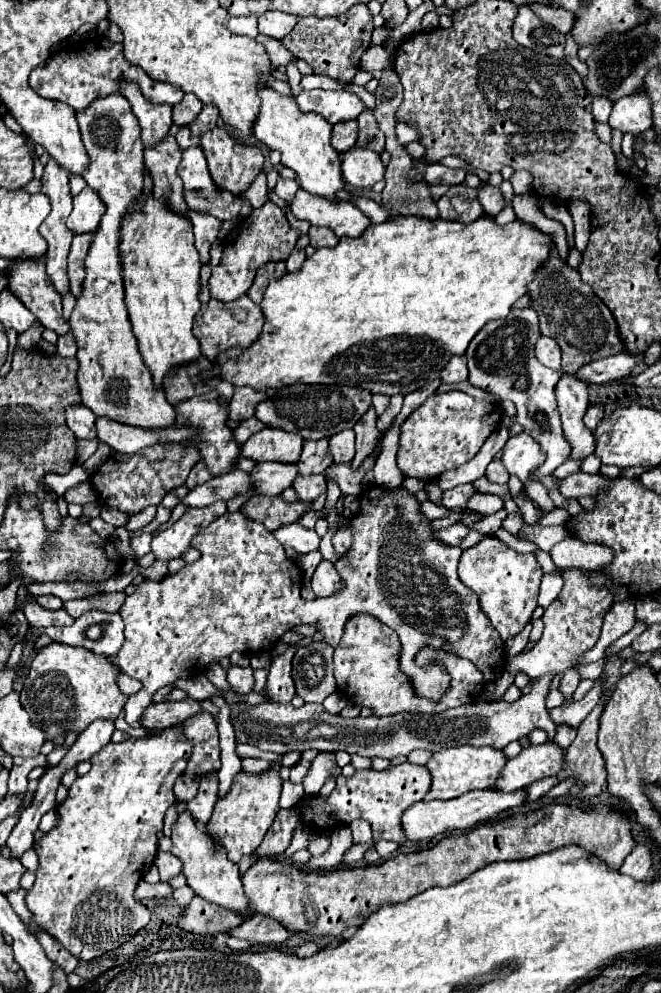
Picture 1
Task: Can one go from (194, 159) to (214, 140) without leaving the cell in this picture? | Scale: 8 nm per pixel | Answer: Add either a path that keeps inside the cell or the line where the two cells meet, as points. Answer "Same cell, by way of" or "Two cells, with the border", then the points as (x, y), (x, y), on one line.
Two cells, with the border (200, 146), (205, 154), (209, 173), (217, 189), (241, 196)

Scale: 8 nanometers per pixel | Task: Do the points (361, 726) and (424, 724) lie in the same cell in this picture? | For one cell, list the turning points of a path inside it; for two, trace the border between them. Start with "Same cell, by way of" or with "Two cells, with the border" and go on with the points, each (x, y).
Same cell, by way of (378, 731)

